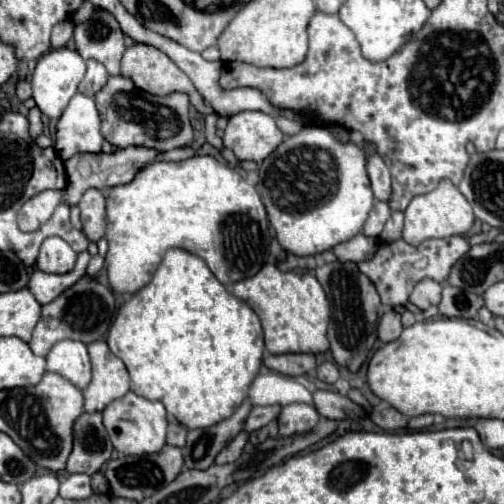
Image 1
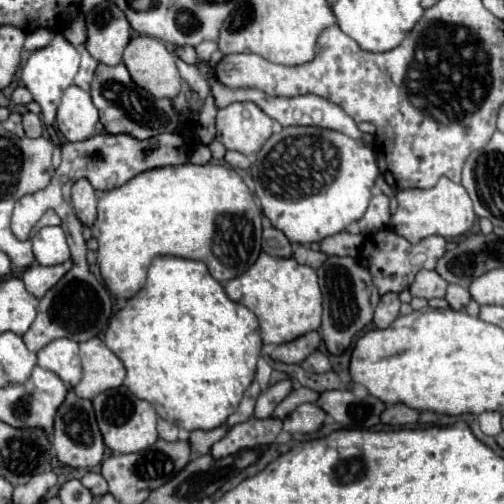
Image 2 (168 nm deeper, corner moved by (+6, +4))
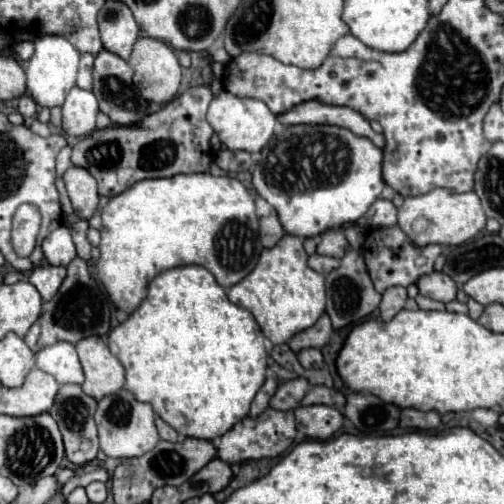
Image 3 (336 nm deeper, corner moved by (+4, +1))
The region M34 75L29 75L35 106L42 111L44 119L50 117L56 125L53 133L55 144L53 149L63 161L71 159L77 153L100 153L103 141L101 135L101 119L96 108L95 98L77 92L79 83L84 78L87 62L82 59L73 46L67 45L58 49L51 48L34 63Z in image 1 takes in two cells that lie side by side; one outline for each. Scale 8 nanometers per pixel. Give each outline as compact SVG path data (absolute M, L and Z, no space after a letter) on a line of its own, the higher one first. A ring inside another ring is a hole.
M67 45L58 49L51 48L34 63L34 75L29 75L32 95L35 106L42 111L44 119L50 117L51 122L56 121L68 106L70 99L76 94L79 83L84 78L87 70L87 62L82 59L73 46Z
M76 92L53 125L56 125L53 149L63 161L77 153L102 152L105 139L101 135L101 119L95 98Z

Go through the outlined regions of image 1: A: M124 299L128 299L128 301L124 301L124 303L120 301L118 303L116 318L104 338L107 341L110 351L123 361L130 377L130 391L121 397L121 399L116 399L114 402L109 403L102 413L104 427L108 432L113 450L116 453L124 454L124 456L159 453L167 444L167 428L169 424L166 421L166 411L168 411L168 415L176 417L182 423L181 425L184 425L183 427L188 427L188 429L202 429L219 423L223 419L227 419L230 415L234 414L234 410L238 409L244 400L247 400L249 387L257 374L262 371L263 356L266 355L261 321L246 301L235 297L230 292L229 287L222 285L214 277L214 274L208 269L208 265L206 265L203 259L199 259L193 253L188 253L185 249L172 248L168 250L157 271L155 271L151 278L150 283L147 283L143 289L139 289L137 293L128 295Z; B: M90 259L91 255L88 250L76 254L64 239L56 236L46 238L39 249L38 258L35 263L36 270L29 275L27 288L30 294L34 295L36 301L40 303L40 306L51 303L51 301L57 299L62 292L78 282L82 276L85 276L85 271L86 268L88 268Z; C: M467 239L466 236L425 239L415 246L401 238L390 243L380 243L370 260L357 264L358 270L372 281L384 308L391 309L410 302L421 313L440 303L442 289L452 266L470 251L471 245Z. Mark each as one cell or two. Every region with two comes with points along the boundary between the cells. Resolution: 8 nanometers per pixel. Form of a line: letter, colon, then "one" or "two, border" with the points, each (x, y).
A: two, border (130, 391), (150, 400), (158, 400), (166, 410)
B: two, border (77, 254), (74, 266), (63, 273), (51, 273), (36, 268)
C: two, border (443, 285), (431, 278), (422, 278), (409, 294), (409, 301)

